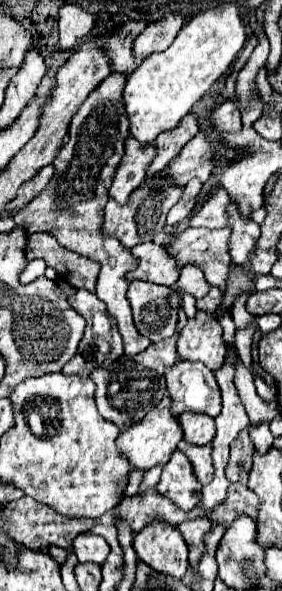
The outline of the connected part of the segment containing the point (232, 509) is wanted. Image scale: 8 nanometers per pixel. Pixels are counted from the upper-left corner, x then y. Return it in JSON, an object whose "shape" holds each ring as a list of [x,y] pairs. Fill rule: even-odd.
{"shape":[[[232,483],[228,487],[228,497],[226,497],[224,505],[218,505],[218,509],[214,513],[210,513],[210,517],[216,519],[218,523],[222,523],[224,527],[228,527],[240,515],[250,515],[252,519],[256,519],[258,499],[256,499],[254,491],[250,491],[248,487]]]}

